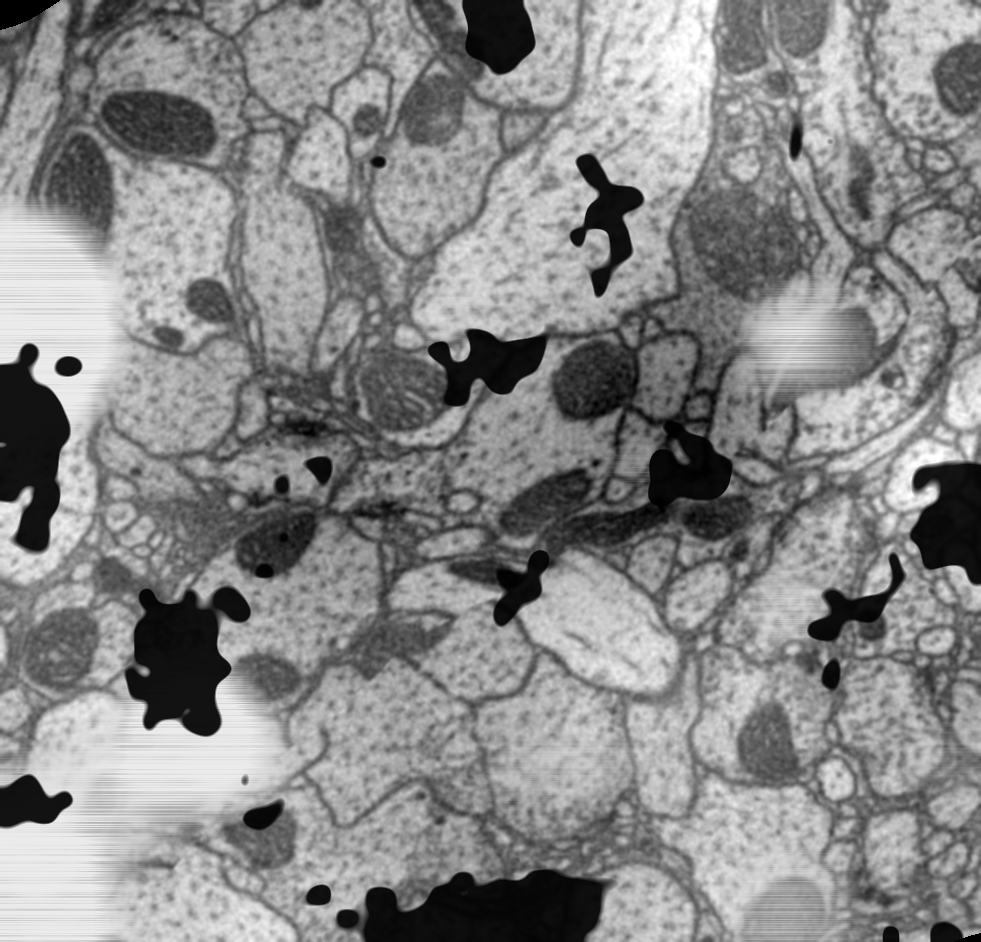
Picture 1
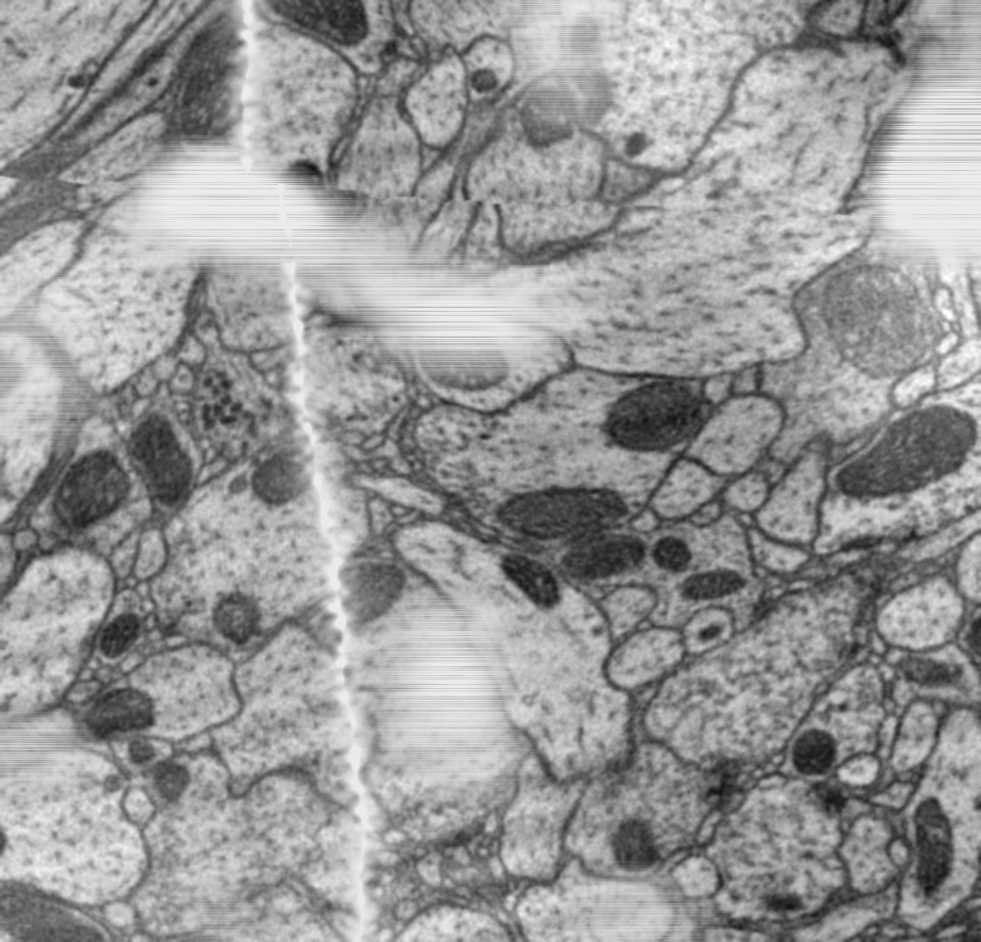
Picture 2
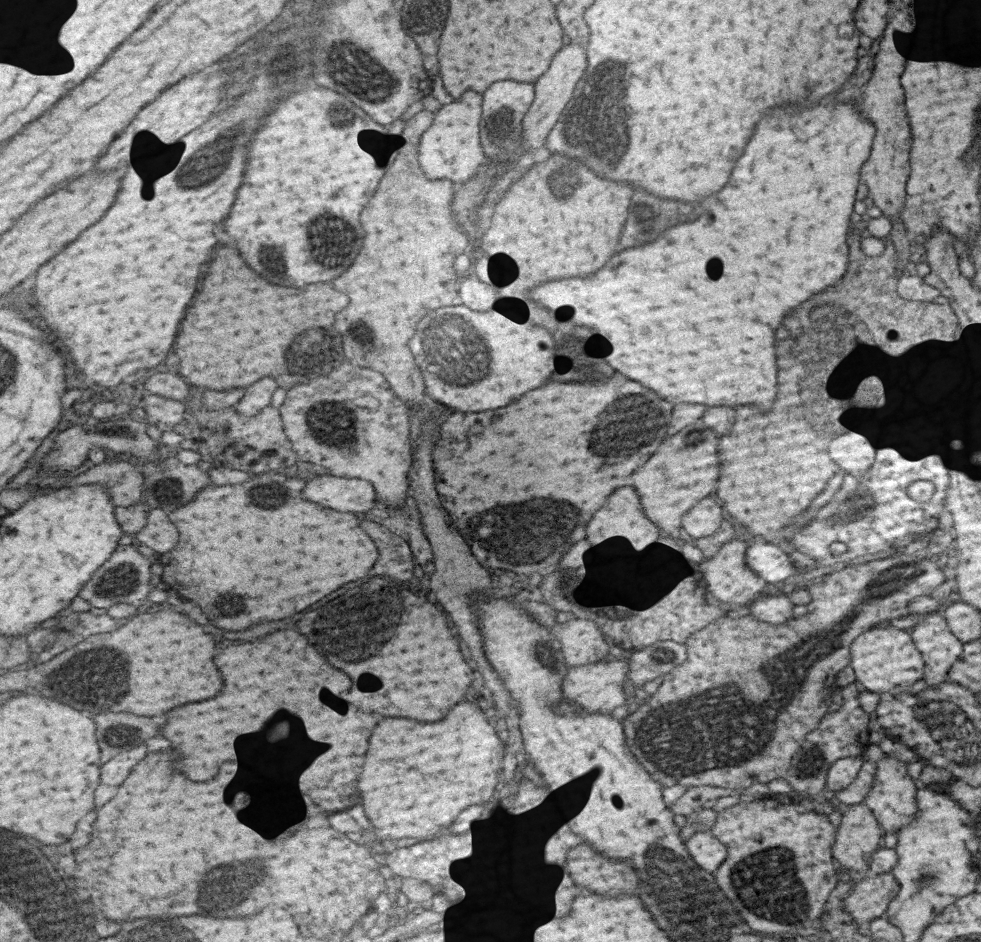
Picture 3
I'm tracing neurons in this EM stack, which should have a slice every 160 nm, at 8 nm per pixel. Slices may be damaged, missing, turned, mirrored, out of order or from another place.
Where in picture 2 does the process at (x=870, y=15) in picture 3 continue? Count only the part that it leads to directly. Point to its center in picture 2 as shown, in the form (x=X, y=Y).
(x=841, y=17)

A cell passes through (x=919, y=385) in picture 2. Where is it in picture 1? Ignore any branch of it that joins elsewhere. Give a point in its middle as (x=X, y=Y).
(x=797, y=287)

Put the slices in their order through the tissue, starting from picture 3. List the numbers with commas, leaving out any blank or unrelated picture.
3, 2, 1

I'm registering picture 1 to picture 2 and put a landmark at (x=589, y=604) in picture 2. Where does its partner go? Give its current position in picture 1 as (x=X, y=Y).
(x=618, y=574)

